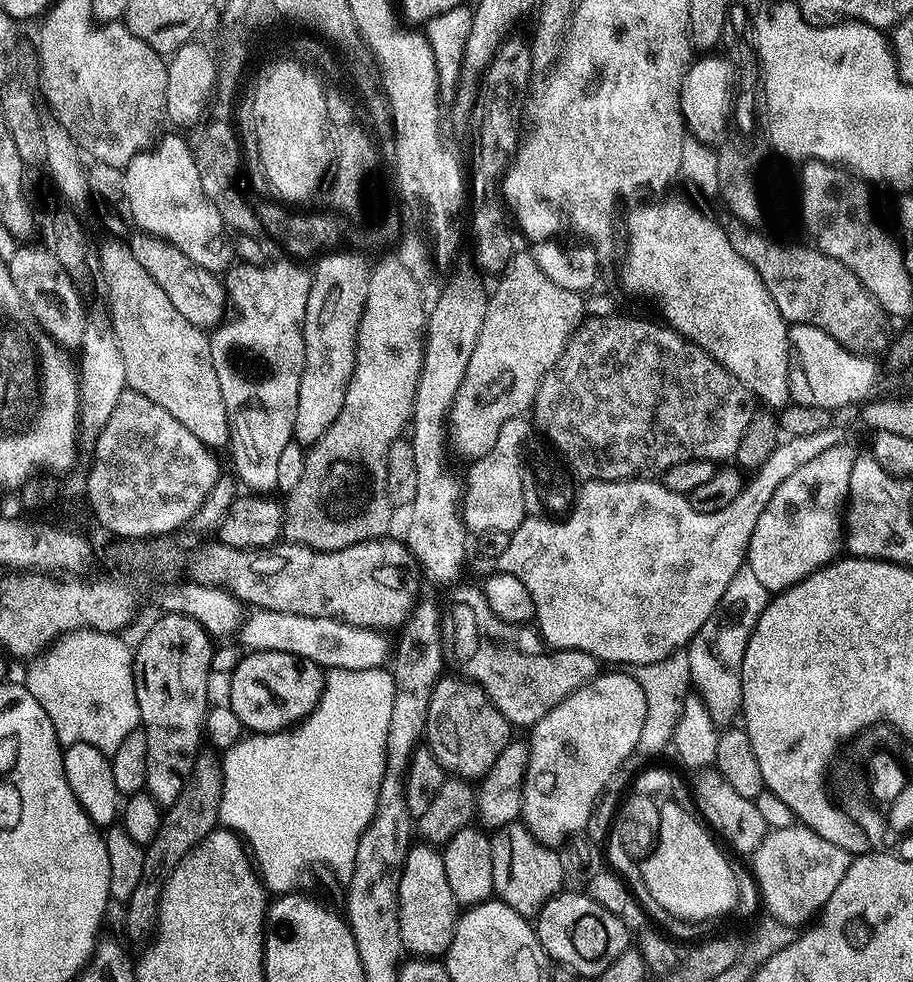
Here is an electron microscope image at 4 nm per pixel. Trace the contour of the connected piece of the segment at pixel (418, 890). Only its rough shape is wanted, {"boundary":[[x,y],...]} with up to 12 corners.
{"boundary":[[409,847],[398,886],[404,952],[443,957],[458,905],[444,857]]}

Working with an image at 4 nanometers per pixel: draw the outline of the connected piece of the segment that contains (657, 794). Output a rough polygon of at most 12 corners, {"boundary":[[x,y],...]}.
{"boundary":[[637,773],[606,847],[611,869],[657,925],[671,921],[650,895],[639,860],[655,843],[674,780]]}

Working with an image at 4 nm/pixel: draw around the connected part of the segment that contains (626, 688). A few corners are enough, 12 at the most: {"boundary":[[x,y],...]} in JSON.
{"boundary":[[604,671],[526,740],[519,819],[559,850],[639,746],[646,694]]}

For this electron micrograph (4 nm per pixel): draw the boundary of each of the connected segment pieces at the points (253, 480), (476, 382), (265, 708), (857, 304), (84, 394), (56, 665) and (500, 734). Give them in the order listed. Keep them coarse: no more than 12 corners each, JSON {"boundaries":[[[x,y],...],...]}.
{"boundaries":[[[237,263],[208,342],[232,468],[277,491],[312,272]],[[517,251],[447,415],[486,455],[586,312]],[[249,651],[227,703],[256,734],[316,709],[325,669],[286,652]],[[734,226],[785,321],[856,355],[889,347],[884,310],[814,246]],[[89,331],[78,360],[77,435],[95,447],[126,390],[115,339]],[[57,636],[26,687],[61,745],[110,758],[141,727],[134,652]],[[441,675],[426,747],[445,773],[487,775],[514,728],[479,684]]]}

